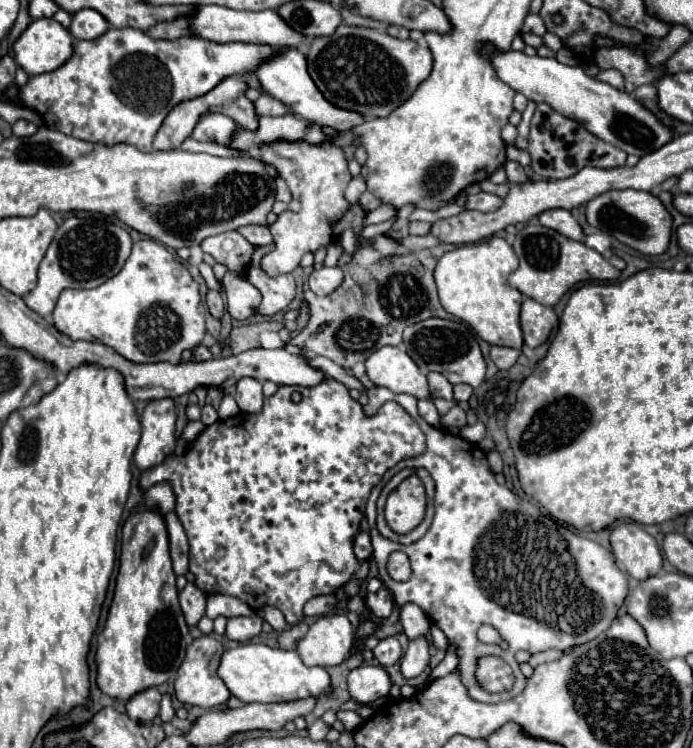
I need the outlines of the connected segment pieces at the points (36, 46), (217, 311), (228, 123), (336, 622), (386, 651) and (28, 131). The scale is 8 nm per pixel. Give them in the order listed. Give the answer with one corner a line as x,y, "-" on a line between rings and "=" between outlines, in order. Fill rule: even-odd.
54,18
32,20
14,44
16,62
26,74
52,72
72,58
72,34
=
208,292
206,294
206,304
208,304
208,310
210,310
210,314
216,318
216,320
222,320
222,316
224,316
224,300
222,300
222,296
218,294
218,292
=
210,112
206,114
194,128
192,138
198,142
216,142
216,144
230,144
232,132
236,132
236,122
224,114
=
342,614
316,618
298,644
298,654
306,666
338,666
352,650
354,628
=
384,638
378,642
378,646
372,650
374,658
382,664
382,666
392,666
400,660
402,656
402,648
398,644
396,638
=
16,120
12,130
14,130
14,136
32,136
36,132
36,126
26,120

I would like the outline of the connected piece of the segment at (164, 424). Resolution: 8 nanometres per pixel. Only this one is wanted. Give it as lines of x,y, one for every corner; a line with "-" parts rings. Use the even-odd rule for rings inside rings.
172,398
152,400
140,416
142,438
134,454
134,464
140,470
150,470
174,454
176,438
176,404

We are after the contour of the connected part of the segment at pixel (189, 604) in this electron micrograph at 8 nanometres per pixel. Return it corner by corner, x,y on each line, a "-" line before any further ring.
186,574
188,584
184,590
180,590
180,606
184,610
184,618
188,622
188,626
196,626
198,620
204,616
206,612
206,592
202,592
196,582
194,582
194,574

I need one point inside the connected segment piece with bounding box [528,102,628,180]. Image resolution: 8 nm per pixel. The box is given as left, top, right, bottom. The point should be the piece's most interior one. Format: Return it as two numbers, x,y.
559,147

